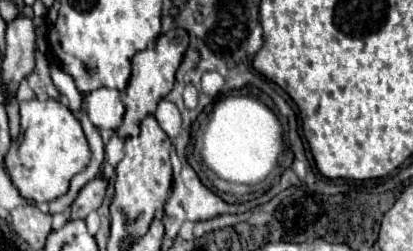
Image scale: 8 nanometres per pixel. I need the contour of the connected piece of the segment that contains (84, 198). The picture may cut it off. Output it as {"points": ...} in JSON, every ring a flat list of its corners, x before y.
{"points":[[102,177,90,181,86,187,82,187,82,191,78,193,76,201,70,207,70,219,86,219,90,211,96,211,104,199,104,191,106,191,106,181]]}

